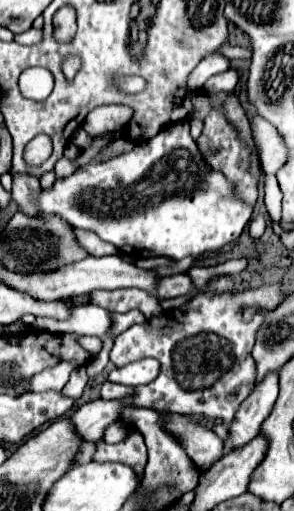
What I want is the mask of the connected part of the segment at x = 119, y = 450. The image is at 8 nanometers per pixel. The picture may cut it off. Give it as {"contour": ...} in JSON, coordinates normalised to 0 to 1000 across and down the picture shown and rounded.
{"contour":[[[442,840],[429,859],[395,871],[367,871],[347,859],[327,863],[327,886],[320,886],[313,902],[327,902],[327,906],[361,906],[361,902],[422,906],[422,910],[449,914],[463,933],[483,941],[490,910],[497,910],[497,879],[490,879],[483,847],[469,840]]]}

